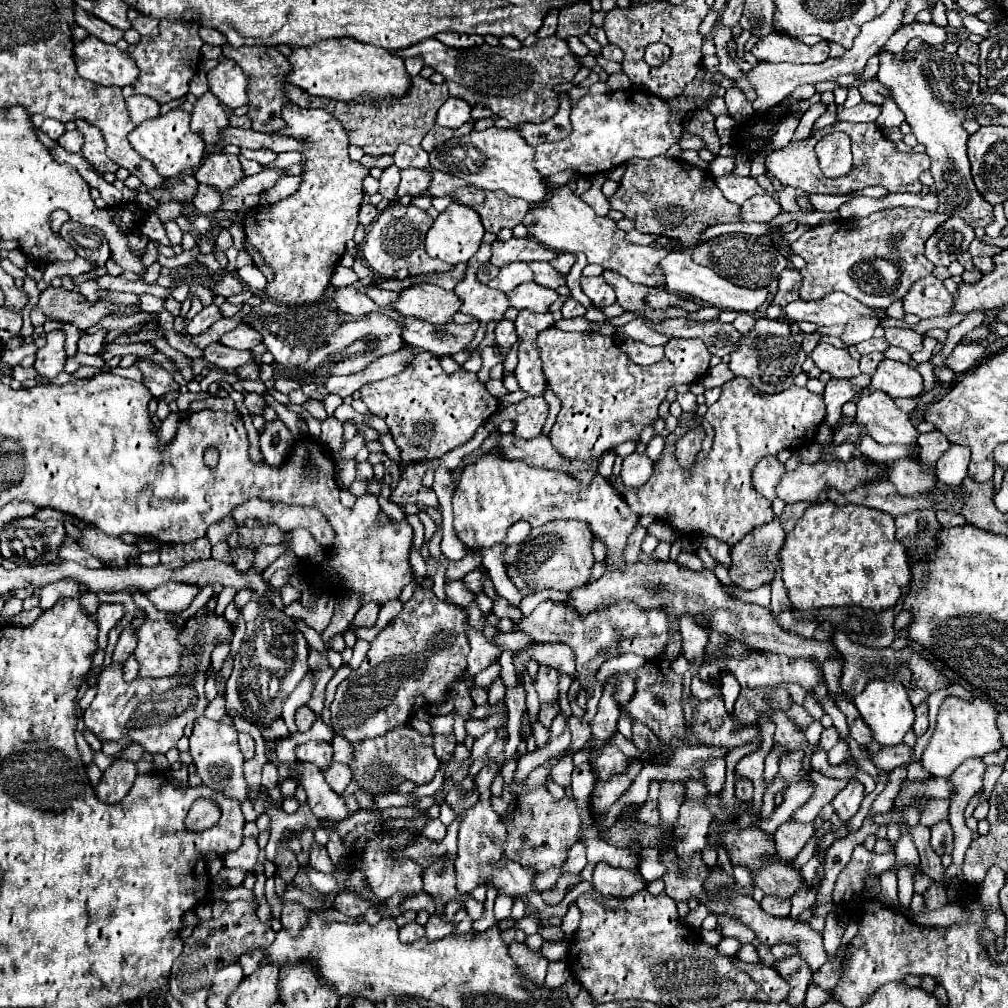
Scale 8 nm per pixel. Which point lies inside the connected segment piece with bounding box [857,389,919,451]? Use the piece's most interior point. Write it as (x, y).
(876, 412)

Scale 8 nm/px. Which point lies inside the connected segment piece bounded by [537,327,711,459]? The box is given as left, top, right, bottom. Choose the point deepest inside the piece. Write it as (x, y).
(606, 399)

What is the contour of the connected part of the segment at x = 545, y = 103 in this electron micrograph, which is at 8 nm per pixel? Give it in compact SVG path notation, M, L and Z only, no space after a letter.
M555 35L547 37L547 39L537 39L535 45L521 47L517 51L507 49L503 45L491 47L487 43L481 47L475 47L475 49L447 49L447 45L443 45L435 39L427 39L427 41L421 41L419 45L413 45L411 49L401 49L395 55L403 57L403 59L423 57L425 65L433 67L435 71L439 71L445 77L451 97L465 99L473 107L477 103L481 103L483 107L491 109L493 115L513 121L513 123L543 123L543 121L551 119L559 109L559 93L555 93L553 87L559 83L569 83L575 77L575 73L579 71L579 59L575 55L571 55L567 43L559 41Z

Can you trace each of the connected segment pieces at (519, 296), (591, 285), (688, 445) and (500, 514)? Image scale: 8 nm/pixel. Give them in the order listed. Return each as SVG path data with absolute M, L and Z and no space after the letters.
M527 281L519 287L515 287L509 295L511 307L517 311L533 311L533 313L545 313L549 311L551 303L555 303L559 299L559 293L541 285L535 285L535 281Z
M581 277L581 291L597 305L607 307L615 303L615 291L605 283L603 277Z
M699 425L697 429L687 431L677 443L675 443L675 457L679 461L679 465L683 463L683 467L691 467L697 453L701 451L701 441L705 437L705 429Z
M493 455L481 457L477 463L465 467L461 481L453 493L453 515L457 537L467 549L473 551L501 543L507 529L517 521L527 521L531 527L539 527L549 521L581 521L583 517L593 537L603 541L607 547L607 569L617 571L625 571L623 567L627 561L623 557L623 551L629 533L639 521L639 515L629 509L615 487L603 477L595 477L591 485L579 485L579 481L571 481L571 477L563 477L561 473L529 467L523 465L523 461L509 461Z

